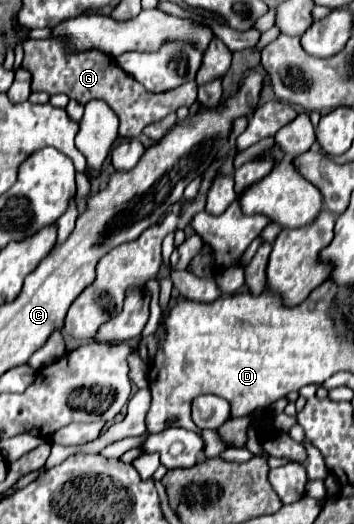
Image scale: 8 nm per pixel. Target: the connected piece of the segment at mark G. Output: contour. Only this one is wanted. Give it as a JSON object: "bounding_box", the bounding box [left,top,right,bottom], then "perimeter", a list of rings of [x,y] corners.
{"bounding_box":[21,39,197,139],"perimeter":[[[55,39],[25,41],[25,59],[23,59],[21,67],[29,69],[33,75],[31,91],[45,91],[49,95],[65,93],[69,99],[75,99],[81,105],[85,105],[91,99],[105,101],[117,113],[119,137],[125,137],[125,139],[133,139],[133,137],[141,135],[141,131],[149,123],[163,119],[167,113],[173,113],[183,105],[191,107],[197,99],[197,83],[195,81],[183,83],[181,87],[165,91],[165,93],[151,93],[151,91],[145,91],[145,87],[139,85],[137,81],[133,81],[129,75],[125,75],[109,55],[105,55],[101,51],[73,55],[73,53],[65,51],[63,45]]]}

